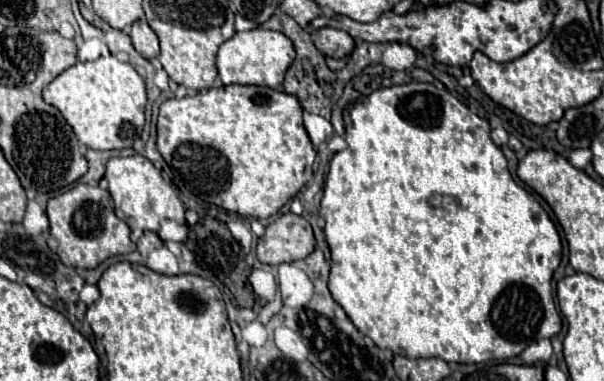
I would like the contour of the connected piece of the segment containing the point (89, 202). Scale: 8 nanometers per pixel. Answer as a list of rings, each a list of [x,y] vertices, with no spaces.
[[[76,184],[72,190],[48,200],[46,216],[50,220],[48,246],[66,266],[96,268],[106,258],[116,254],[128,254],[132,250],[130,228],[114,214],[112,196],[108,190],[90,184]]]

